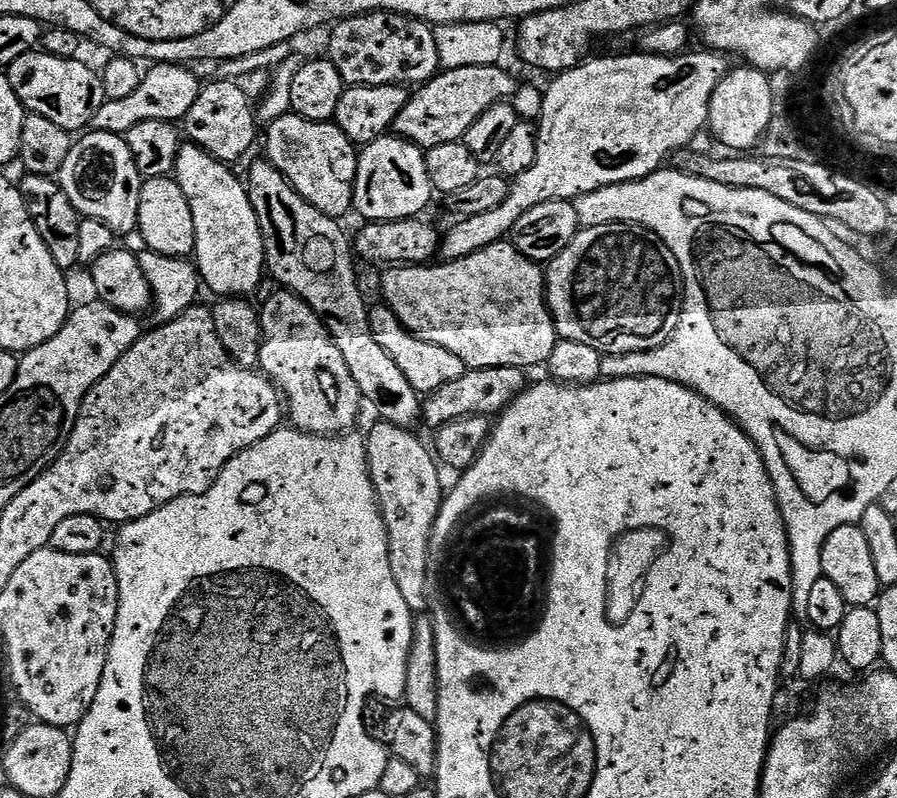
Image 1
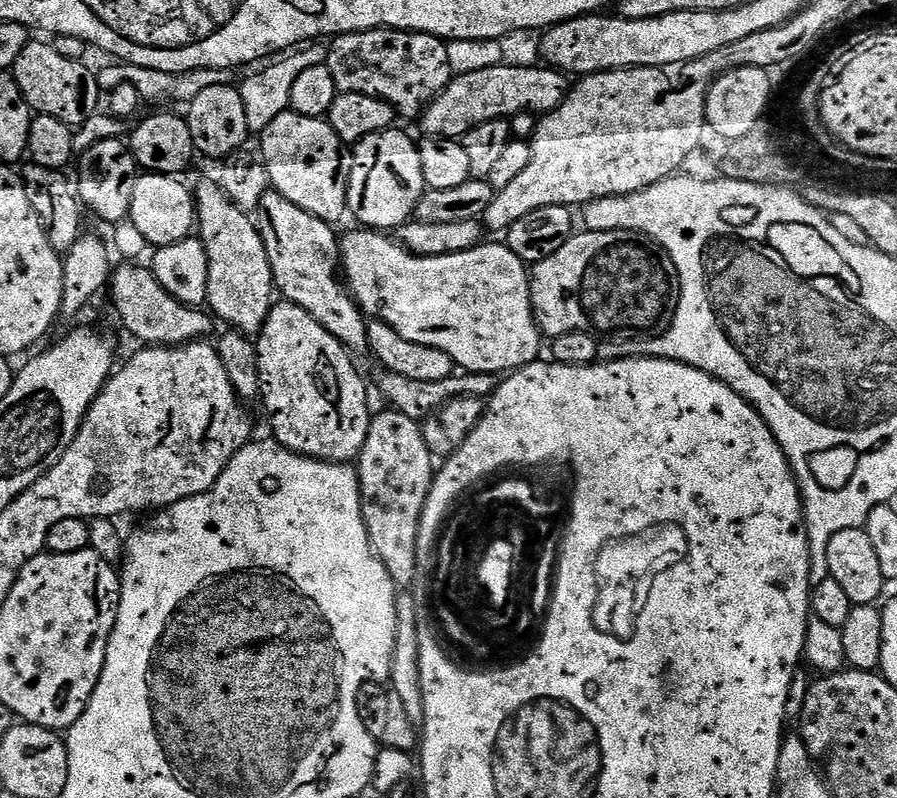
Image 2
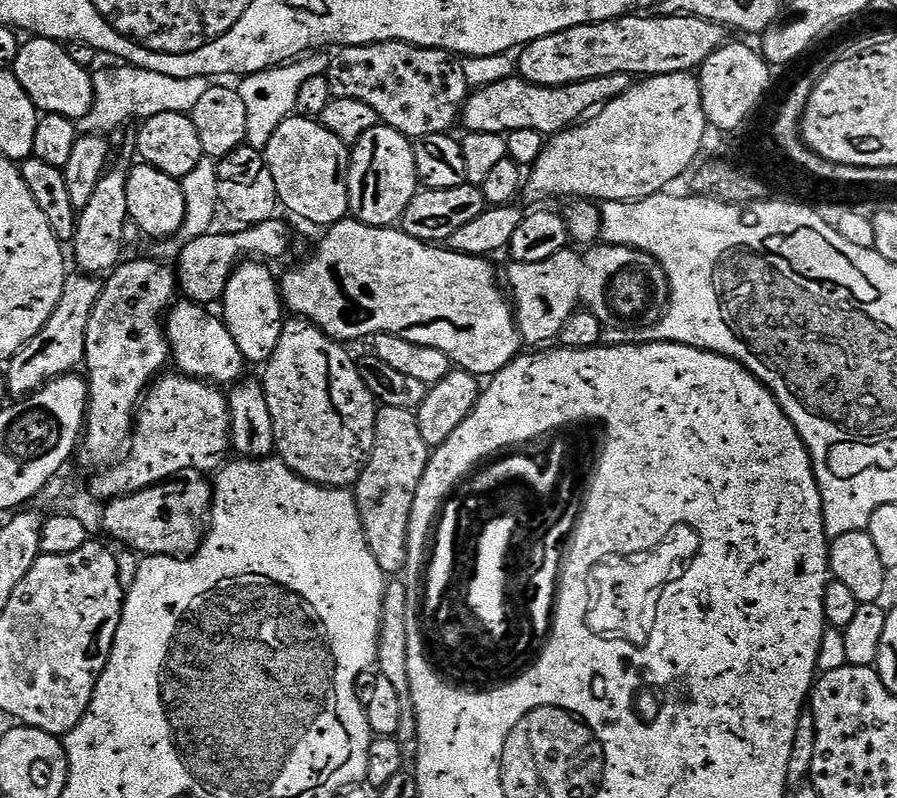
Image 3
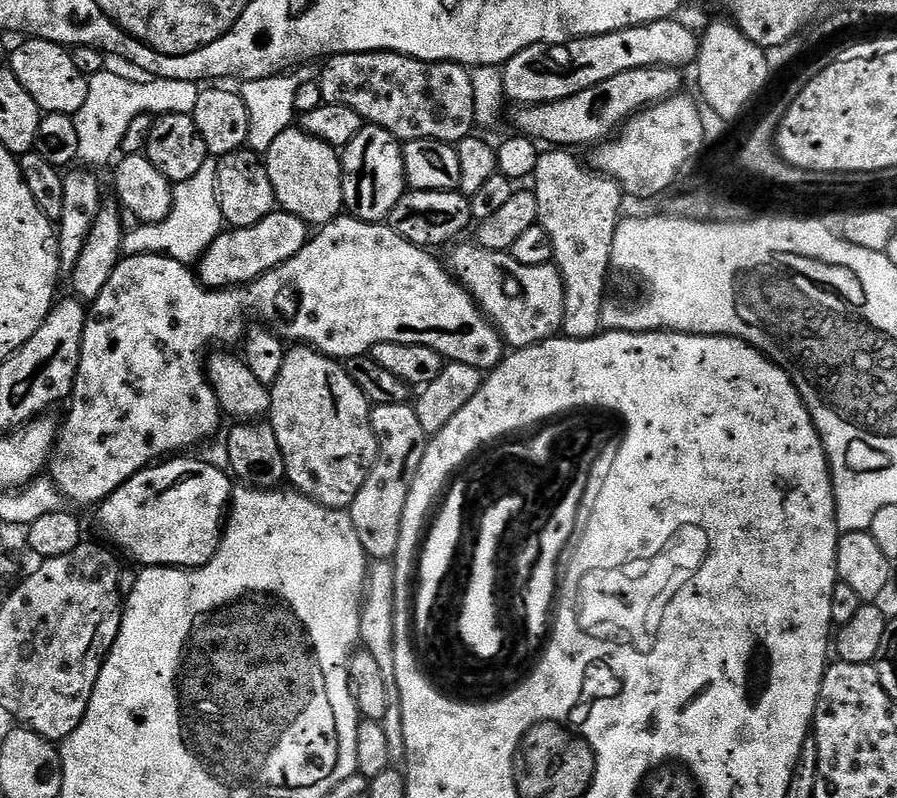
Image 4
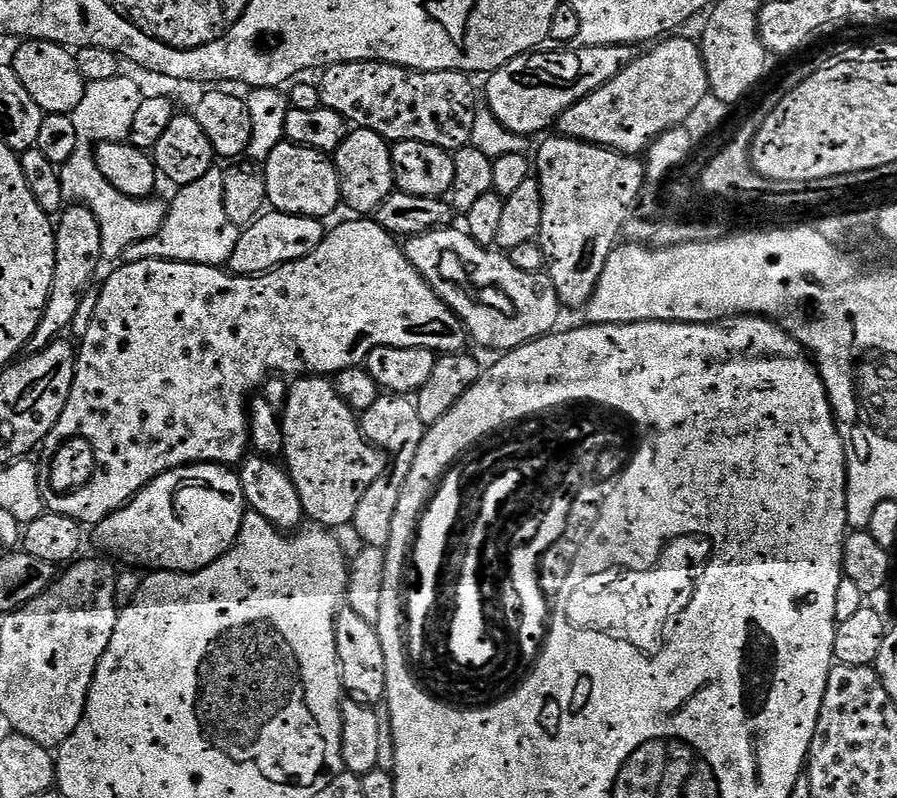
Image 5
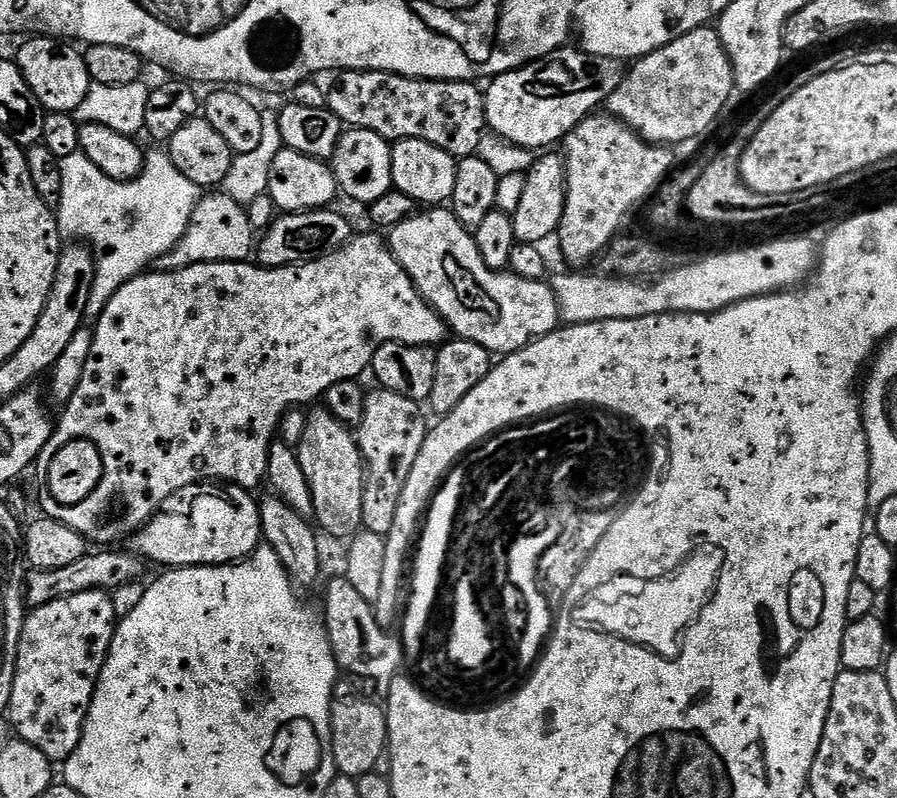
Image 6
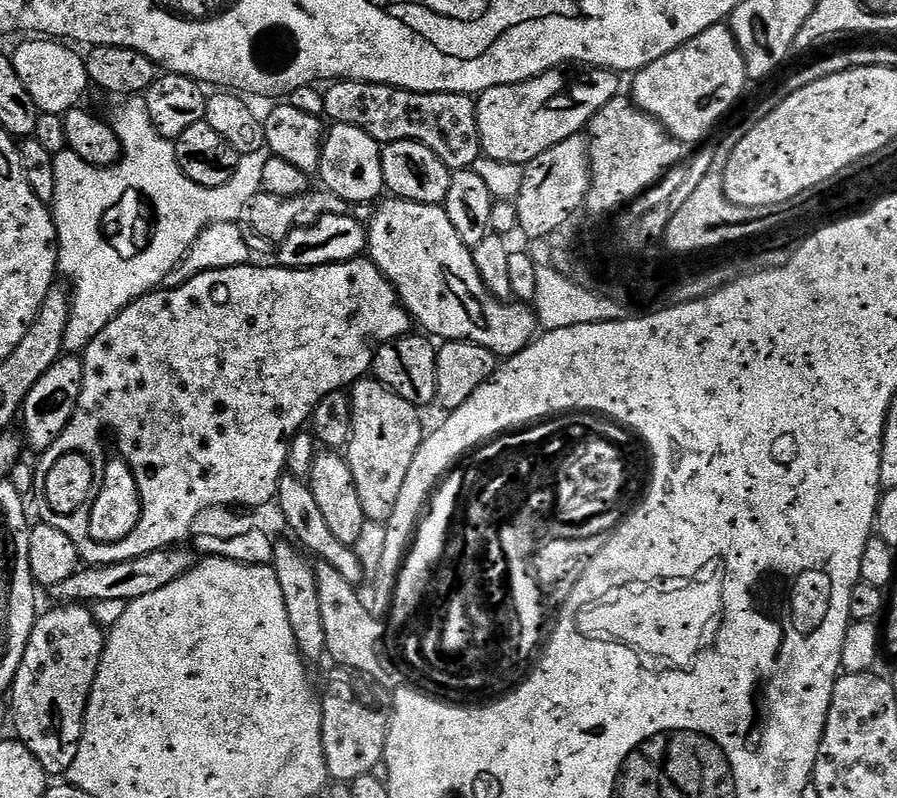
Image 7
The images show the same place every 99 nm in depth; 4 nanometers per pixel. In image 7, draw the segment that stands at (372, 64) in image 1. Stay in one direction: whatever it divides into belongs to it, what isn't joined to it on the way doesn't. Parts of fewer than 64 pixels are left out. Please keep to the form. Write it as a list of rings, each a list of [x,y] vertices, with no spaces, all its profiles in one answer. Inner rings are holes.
[[[337,80],[323,89],[324,116],[332,124],[358,126],[382,146],[417,140],[425,144],[447,168],[472,168],[482,155],[476,100],[463,92],[415,92],[361,80]]]

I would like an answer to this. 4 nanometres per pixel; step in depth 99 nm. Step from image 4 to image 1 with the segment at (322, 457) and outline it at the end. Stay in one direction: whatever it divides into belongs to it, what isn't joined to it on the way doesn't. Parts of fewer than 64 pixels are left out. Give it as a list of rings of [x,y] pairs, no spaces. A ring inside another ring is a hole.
[[[276,290],[259,313],[262,326],[259,367],[280,389],[291,427],[316,436],[351,433],[360,416],[362,397],[342,358],[342,350],[334,346],[320,315],[301,296],[287,290]]]

